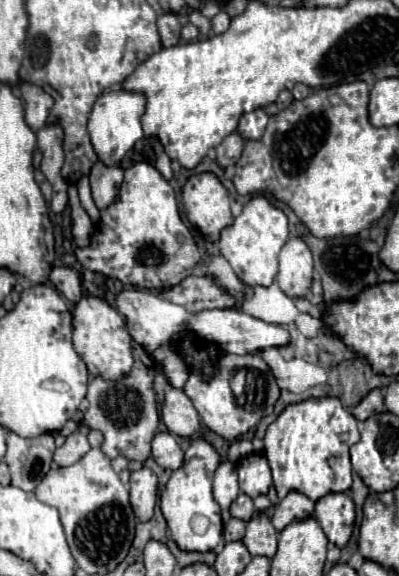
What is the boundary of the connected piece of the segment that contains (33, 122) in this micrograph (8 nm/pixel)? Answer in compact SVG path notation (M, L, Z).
M21 83L19 95L25 103L25 123L33 131L39 131L41 127L45 127L45 119L49 115L53 99L41 87L35 87L31 83Z

